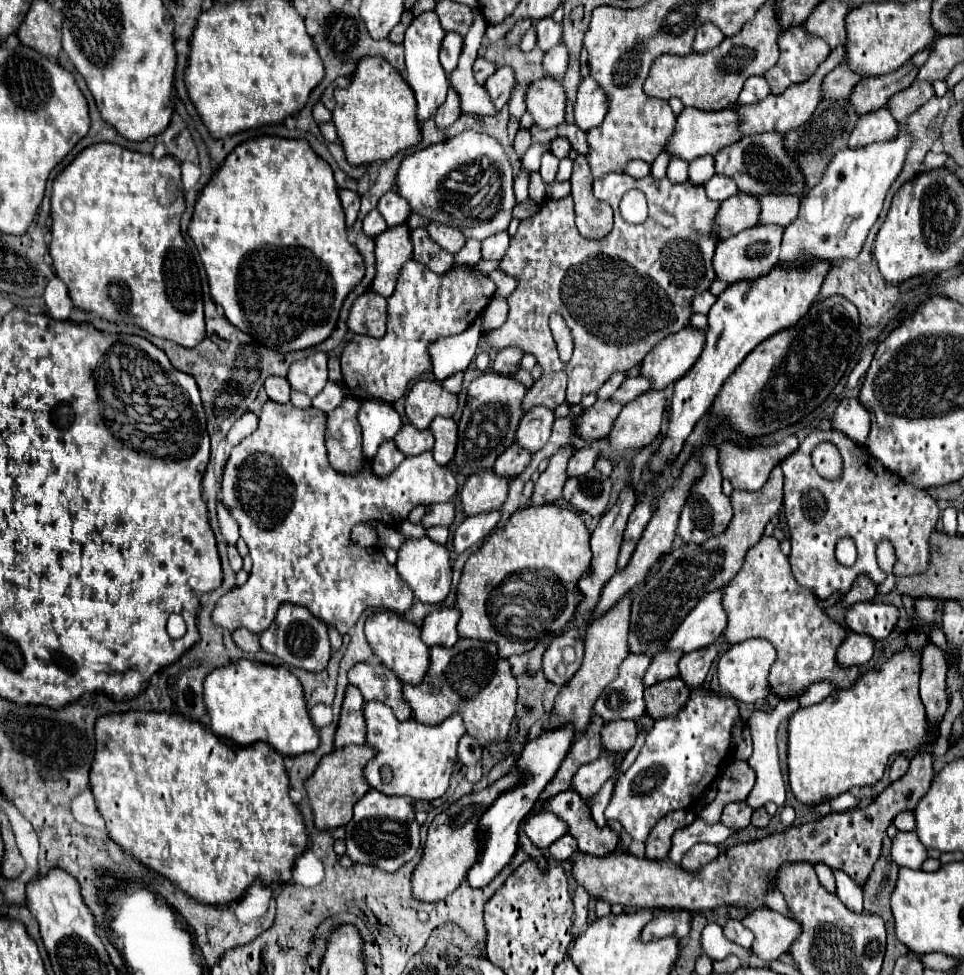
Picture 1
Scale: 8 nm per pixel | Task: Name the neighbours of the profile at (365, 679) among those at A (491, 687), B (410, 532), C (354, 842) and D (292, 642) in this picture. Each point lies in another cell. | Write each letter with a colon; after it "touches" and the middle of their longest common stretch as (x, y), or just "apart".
A: touches (406, 702)
B: apart
C: apart
D: apart

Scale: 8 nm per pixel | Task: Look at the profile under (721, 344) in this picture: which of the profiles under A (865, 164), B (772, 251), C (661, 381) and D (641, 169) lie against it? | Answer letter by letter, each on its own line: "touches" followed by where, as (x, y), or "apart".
A: touches (811, 256)
B: touches (753, 278)
C: touches (693, 363)
D: apart

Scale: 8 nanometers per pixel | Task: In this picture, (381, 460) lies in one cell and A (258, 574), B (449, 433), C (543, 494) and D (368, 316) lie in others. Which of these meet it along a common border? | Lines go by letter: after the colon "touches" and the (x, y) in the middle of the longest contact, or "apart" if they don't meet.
A: touches (388, 474)
B: apart
C: apart
D: apart

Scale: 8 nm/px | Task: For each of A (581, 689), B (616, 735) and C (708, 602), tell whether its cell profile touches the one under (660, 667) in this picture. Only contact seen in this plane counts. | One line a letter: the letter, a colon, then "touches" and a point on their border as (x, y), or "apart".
A: apart
B: apart
C: touches (673, 651)

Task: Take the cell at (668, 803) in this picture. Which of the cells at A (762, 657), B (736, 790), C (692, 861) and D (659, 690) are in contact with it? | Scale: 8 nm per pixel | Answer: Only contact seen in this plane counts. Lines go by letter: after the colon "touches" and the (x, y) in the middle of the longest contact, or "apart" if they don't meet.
A: touches (730, 696)
B: touches (719, 768)
C: apart
D: touches (678, 712)

